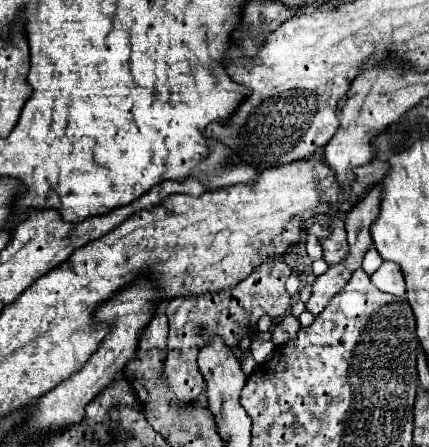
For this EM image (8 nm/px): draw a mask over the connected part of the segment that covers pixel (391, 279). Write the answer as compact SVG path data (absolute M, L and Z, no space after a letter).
M382 262L382 266L370 276L370 280L382 292L390 292L394 296L406 294L404 276L402 276L402 270L396 262Z

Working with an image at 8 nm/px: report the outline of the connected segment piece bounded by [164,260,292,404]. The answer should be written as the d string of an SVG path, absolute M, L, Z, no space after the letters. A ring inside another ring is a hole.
M266 262L258 266L246 280L228 292L202 294L192 298L174 298L166 304L166 316L170 322L168 336L168 358L164 362L164 378L172 386L180 402L190 404L204 388L204 378L196 366L196 356L202 346L208 346L214 336L220 336L234 356L240 360L244 352L250 352L252 340L258 336L258 320L266 314L270 318L282 316L290 306L290 294L284 284L292 274L286 262Z

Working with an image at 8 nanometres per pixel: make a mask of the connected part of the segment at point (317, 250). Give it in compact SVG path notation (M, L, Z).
M308 236L306 240L306 250L308 250L308 256L312 260L320 260L322 258L322 246L320 246L320 240L316 236Z

